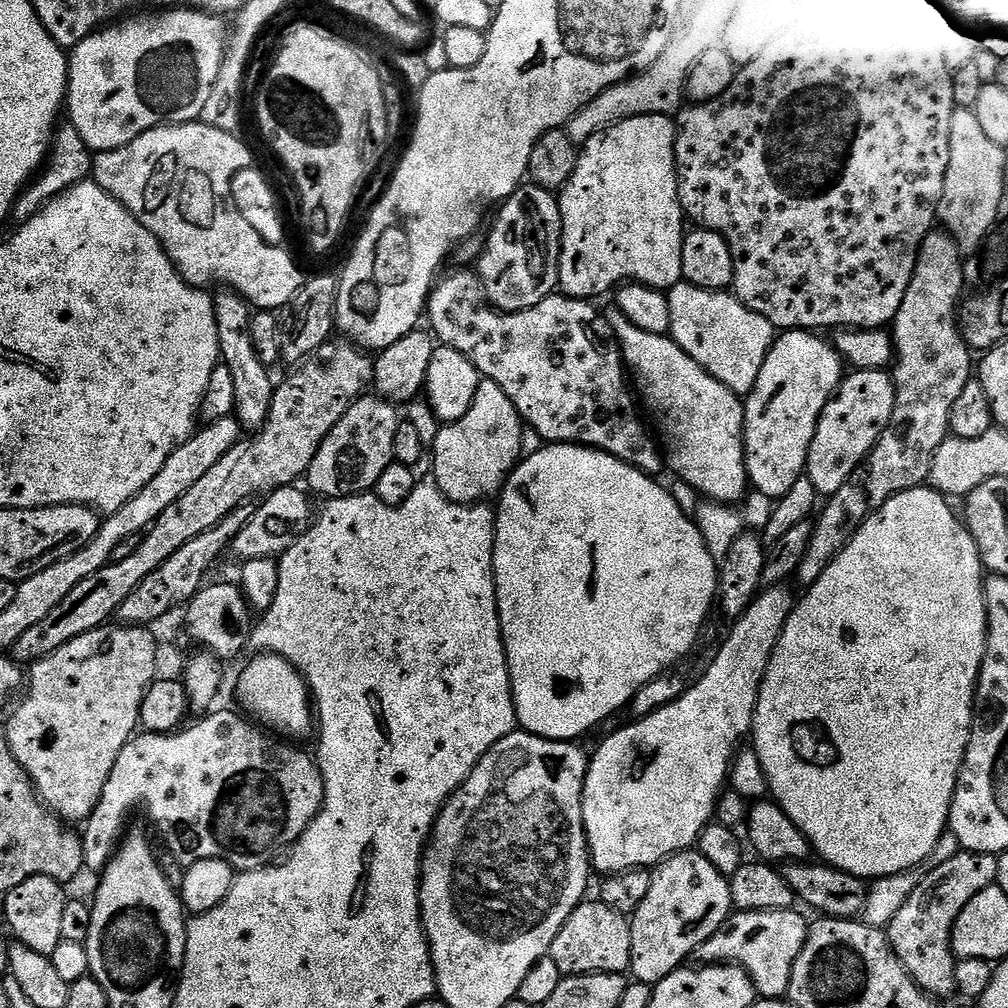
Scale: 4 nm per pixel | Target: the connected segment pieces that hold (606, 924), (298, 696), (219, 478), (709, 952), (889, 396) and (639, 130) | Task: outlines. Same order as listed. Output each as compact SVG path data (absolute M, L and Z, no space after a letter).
M599 898L585 899L572 911L570 918L566 918L562 930L558 930L558 938L554 938L550 955L552 961L558 965L561 977L627 973L632 967L632 926L629 917L618 914L618 910L610 910L610 906L606 906Z
M256 654L251 658L253 660L241 670L236 680L236 700L241 704L239 707L257 725L277 737L292 738L288 736L304 736L308 731L311 733L314 728L314 705L308 685L304 683L299 670L281 656Z
M323 344L307 360L295 365L289 371L292 373L281 384L279 381L275 385L270 414L259 432L251 438L241 439L229 452L222 454L218 463L143 533L134 554L129 554L123 562L107 564L98 570L98 574L90 574L86 582L78 582L78 586L74 586L74 590L70 590L70 594L66 594L66 598L62 598L62 602L42 618L42 622L26 630L16 643L15 659L20 662L41 660L66 646L66 642L95 628L105 627L115 617L122 602L130 598L134 586L138 586L142 578L150 578L150 574L154 574L154 570L158 570L174 550L186 546L190 538L198 538L198 534L218 526L218 522L222 522L222 518L226 518L238 505L278 488L295 485L299 476L300 479L307 477L310 462L314 462L314 454L318 454L318 446L322 446L326 434L338 426L342 414L350 410L353 402L365 395L367 388L364 387L373 383L373 357L367 351L340 344Z
M792 908L786 910L762 910L761 912L733 911L723 928L706 938L702 946L694 954L701 965L735 964L746 970L754 982L757 997L766 1000L778 1000L788 995L790 974L794 970L794 962L798 954L802 954L802 946L808 941L810 920L803 916L803 911L796 912Z
M852 370L840 382L840 388L826 402L826 410L818 418L814 442L810 442L806 475L814 482L814 490L821 497L833 496L852 477L872 452L882 430L894 414L892 377L887 371L861 372Z
M671 115L663 116L635 116L629 120L623 120L620 124L614 124L604 129L603 132L595 132L590 139L579 149L576 158L574 174L558 193L560 201L560 213L562 214L562 234L560 235L560 282L559 291L565 296L573 296L575 300L595 301L595 296L604 296L613 291L617 286L623 286L629 282L644 284L648 288L667 290L684 280L682 274L682 246L686 235L686 217L684 207L680 205L678 194L678 182L676 181L676 124Z

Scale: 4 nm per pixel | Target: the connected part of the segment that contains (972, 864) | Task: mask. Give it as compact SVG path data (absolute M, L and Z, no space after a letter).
M961 850L950 862L942 862L918 887L914 894L894 914L887 926L888 941L902 966L914 978L914 982L927 996L943 1002L947 996L955 997L956 955L952 952L952 931L958 922L958 914L982 890L996 884L998 859L981 852Z

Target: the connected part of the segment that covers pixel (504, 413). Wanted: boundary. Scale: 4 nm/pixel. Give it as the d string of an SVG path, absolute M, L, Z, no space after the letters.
M481 379L470 410L458 422L443 425L430 449L431 475L442 494L456 504L478 504L487 501L487 496L495 497L521 459L524 432L526 425L518 410L514 410L514 402L506 398L502 386Z

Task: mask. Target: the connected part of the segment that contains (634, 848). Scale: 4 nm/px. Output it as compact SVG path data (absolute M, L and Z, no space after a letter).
M770 586L761 591L760 595L756 597L756 601L731 625L732 629L728 632L728 641L717 650L716 657L709 662L708 669L701 674L700 681L693 688L692 685L685 687L683 694L674 702L670 702L670 706L662 706L662 710L658 710L649 716L641 716L635 722L632 722L636 724L628 724L625 728L618 729L613 736L608 736L601 742L600 749L596 753L594 751L591 753L586 782L584 783L584 832L588 835L588 855L591 867L595 871L597 868L598 871L604 872L603 874L615 874L629 872L635 868L655 869L656 865L667 860L668 857L674 856L678 852L689 851L699 841L705 828L713 823L716 806L719 804L721 795L730 780L732 762L736 759L736 754L740 751L742 745L749 739L754 710L762 686L762 678L766 674L766 666L770 666L770 654L774 650L774 646L778 646L778 638L782 634L794 607L794 596L792 600L791 594L786 589L787 587L784 586Z

